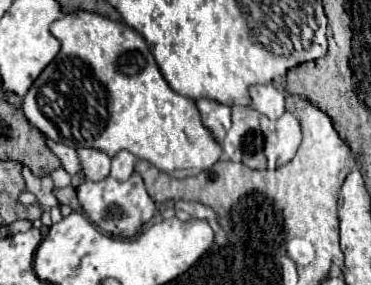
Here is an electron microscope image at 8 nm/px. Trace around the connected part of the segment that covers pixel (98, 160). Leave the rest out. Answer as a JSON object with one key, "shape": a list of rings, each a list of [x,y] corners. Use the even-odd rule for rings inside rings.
{"shape":[[[80,148],[78,150],[80,162],[82,162],[82,172],[86,180],[100,182],[110,176],[110,158],[94,148]]]}

